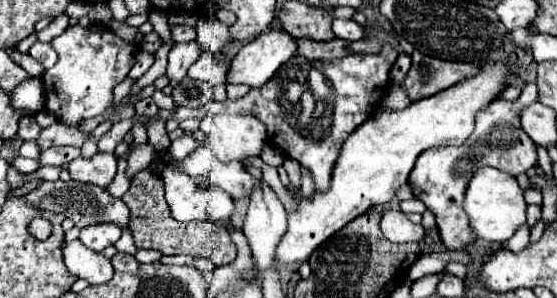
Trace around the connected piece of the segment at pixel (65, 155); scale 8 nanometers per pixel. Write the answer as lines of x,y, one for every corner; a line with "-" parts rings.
53,146
53,148
45,150
45,152
41,152
39,164
41,164
41,166
47,166
47,164
51,164
51,166
67,164
67,162
71,162
73,158
77,158
79,154
81,154
79,148
71,148
71,146

